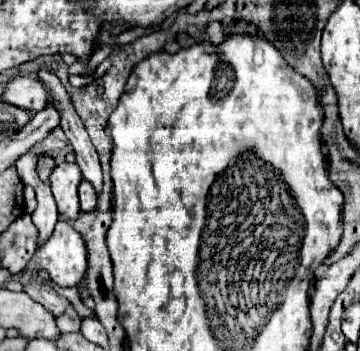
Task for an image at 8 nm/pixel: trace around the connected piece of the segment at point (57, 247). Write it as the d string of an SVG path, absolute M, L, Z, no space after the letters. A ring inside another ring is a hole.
M60 220L52 236L38 246L32 260L26 264L28 272L44 270L58 286L78 286L86 274L86 244L78 230Z

